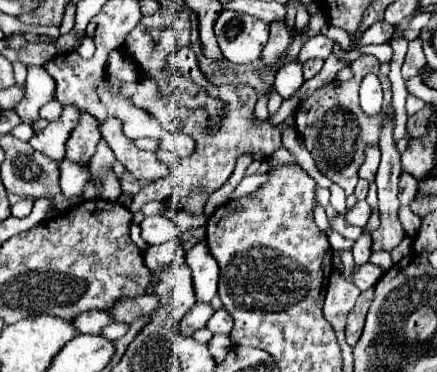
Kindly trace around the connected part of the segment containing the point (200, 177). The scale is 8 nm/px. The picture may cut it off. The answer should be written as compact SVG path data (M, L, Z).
M182 47L178 49L174 55L168 57L168 71L176 71L178 75L188 77L190 81L194 81L196 85L200 85L210 97L220 97L220 101L228 101L228 117L224 117L224 125L220 129L208 129L208 113L204 109L186 109L186 107L178 107L178 105L170 105L170 101L162 101L162 109L164 115L158 115L156 119L160 121L160 125L166 131L180 131L184 135L190 135L196 143L196 149L190 157L180 161L180 167L176 171L172 171L166 179L158 179L154 183L148 183L142 187L142 191L132 199L130 203L130 211L138 213L142 209L144 203L148 201L166 201L168 197L186 197L192 191L206 191L212 193L216 189L220 189L226 179L232 175L236 159L242 153L254 153L256 159L266 159L272 151L276 151L280 147L280 131L276 127L272 127L270 123L258 123L252 125L252 113L254 113L254 105L256 105L256 91L250 85L238 85L238 87L214 87L210 81L206 81L206 77L202 75L202 71L198 69L196 63L196 55L190 47Z

